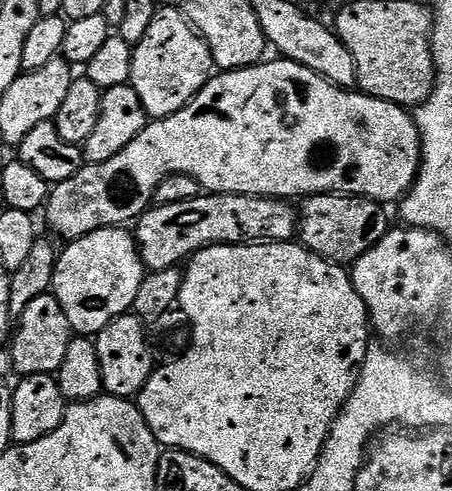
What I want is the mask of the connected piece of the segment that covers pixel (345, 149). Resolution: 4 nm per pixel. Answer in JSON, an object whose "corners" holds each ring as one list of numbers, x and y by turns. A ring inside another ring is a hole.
{"corners":[[286,59,276,60,266,60,264,63,249,65,245,69,231,69,210,76,209,82,182,109,175,111,175,115,170,117,150,120,145,129,139,131,139,135,135,135,135,139,131,139,131,143,127,143,127,147,123,147,123,151,119,151,119,155,107,159,107,163,99,163,98,165,87,163,79,172,71,175,71,179,63,179,63,183,52,186,49,200,43,209,43,214,45,213,46,219,49,220,50,227,59,236,65,237,66,242,70,242,77,241,91,231,128,226,130,223,136,222,137,218,154,204,153,196,159,187,159,183,163,183,165,177,179,175,180,173,185,173,191,179,195,179,201,185,202,190,213,195,238,193,239,195,251,195,252,197,279,197,282,199,297,197,296,199,304,199,318,193,339,193,354,197,369,197,373,201,382,203,390,203,389,201,393,201,393,203,400,202,401,198,409,192,409,188,415,183,417,172,421,166,421,133,417,130,414,114,408,108,395,103,387,103,383,99,369,97,360,91,341,88,297,62]]}

